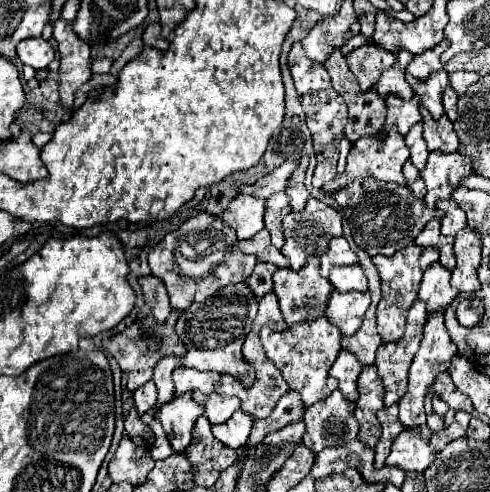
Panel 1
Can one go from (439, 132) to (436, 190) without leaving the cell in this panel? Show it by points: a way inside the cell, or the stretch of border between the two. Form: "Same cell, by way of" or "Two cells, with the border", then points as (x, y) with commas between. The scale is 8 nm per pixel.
Two cells, with the border (430, 153), (444, 152), (445, 154), (450, 154), (458, 151)

